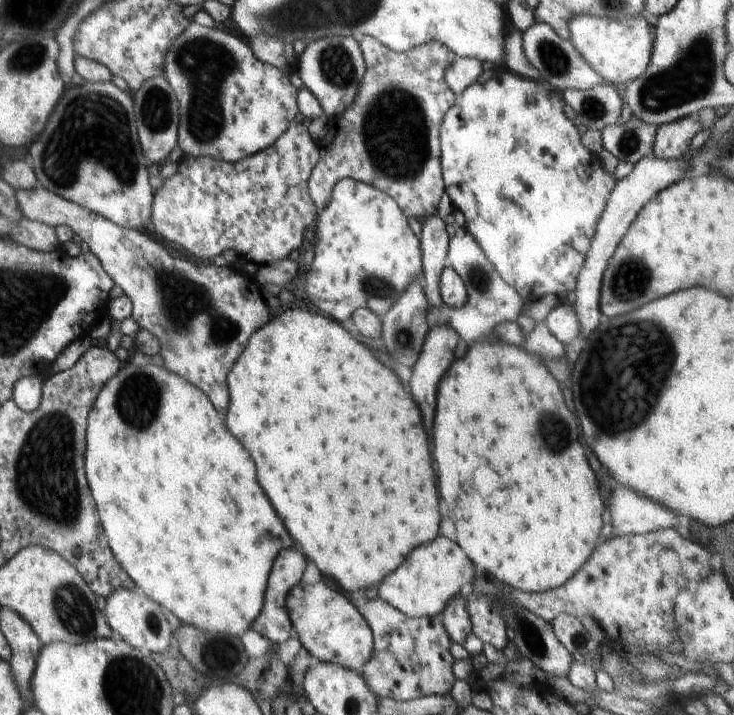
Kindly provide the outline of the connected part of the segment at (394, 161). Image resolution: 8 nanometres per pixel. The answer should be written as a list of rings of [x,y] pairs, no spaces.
[[[368,35],[360,40],[359,46],[366,71],[352,105],[341,116],[330,119],[329,130],[316,140],[320,158],[309,178],[310,198],[320,214],[330,202],[330,194],[336,183],[345,178],[354,179],[389,194],[407,218],[423,221],[437,214],[438,203],[445,191],[439,130],[446,112],[456,103],[455,95],[446,85],[445,71],[457,57],[439,41],[396,53]]]

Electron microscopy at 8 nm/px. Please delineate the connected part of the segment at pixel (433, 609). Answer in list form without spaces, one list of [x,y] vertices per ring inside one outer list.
[[[438,536],[430,544],[414,548],[402,566],[384,578],[377,596],[408,618],[432,618],[440,616],[452,598],[468,590],[474,576],[476,570],[473,562],[468,560],[460,546],[446,536]]]

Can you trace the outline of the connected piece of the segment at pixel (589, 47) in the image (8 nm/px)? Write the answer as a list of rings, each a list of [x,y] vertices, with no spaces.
[[[643,14],[628,20],[577,15],[572,18],[569,25],[570,40],[578,53],[582,54],[606,83],[620,90],[648,69],[654,49],[652,30]]]

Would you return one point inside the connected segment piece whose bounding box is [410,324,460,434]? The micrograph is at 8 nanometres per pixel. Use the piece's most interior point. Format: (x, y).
(437, 353)

